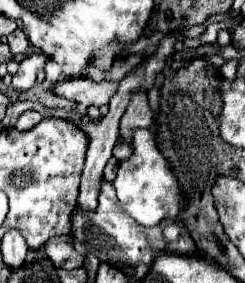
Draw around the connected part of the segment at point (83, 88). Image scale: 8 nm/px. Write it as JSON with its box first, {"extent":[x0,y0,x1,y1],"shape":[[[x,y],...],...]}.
{"extent":[54,79,118,105],"shape":[[[68,79],[68,81],[58,81],[54,85],[54,91],[70,101],[84,103],[84,105],[106,105],[110,97],[116,93],[118,83],[116,81],[102,81],[96,83],[92,79]]]}

